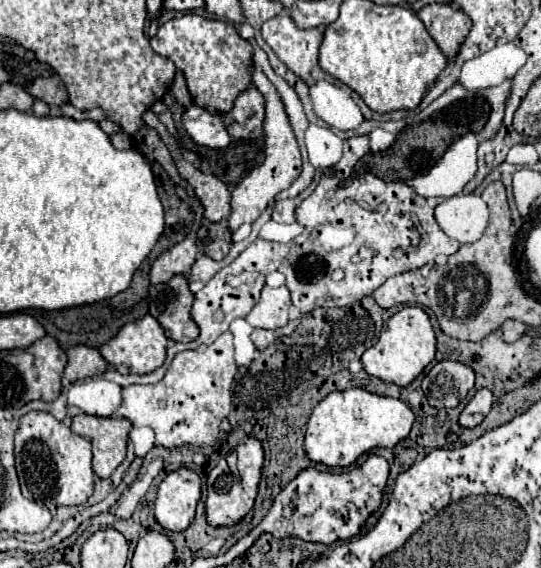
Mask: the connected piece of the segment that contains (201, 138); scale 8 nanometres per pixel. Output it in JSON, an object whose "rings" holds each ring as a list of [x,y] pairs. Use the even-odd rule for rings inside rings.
{"rings":[[[191,105],[183,113],[183,125],[185,125],[189,137],[197,145],[205,145],[211,149],[223,149],[231,141],[225,125],[221,121],[221,115],[213,115],[203,107]]]}

